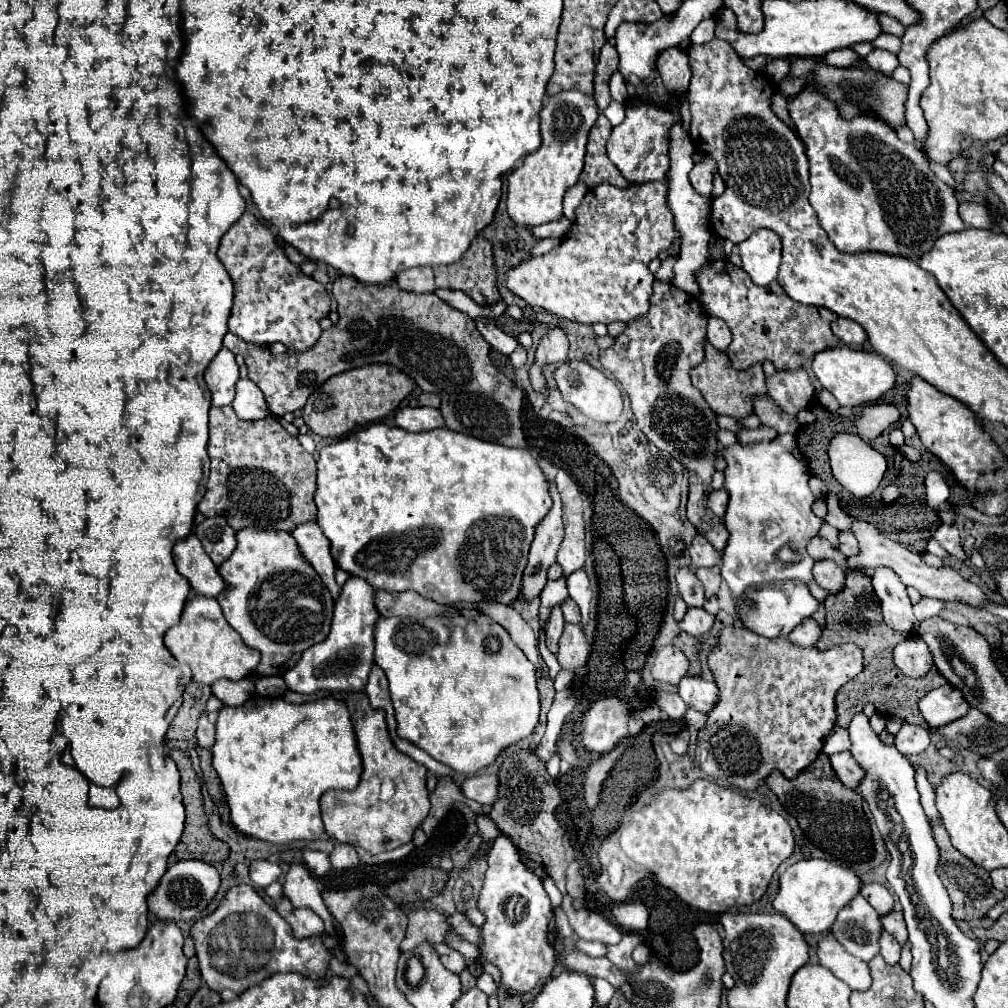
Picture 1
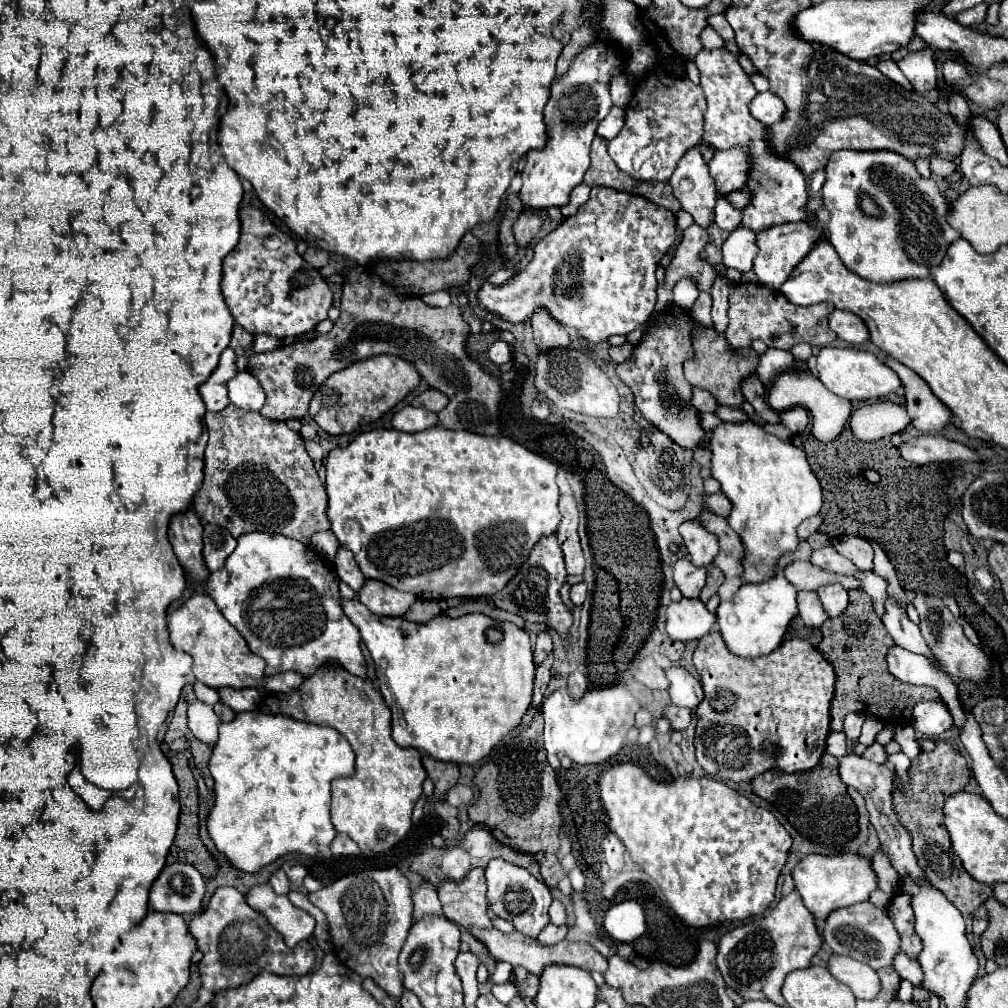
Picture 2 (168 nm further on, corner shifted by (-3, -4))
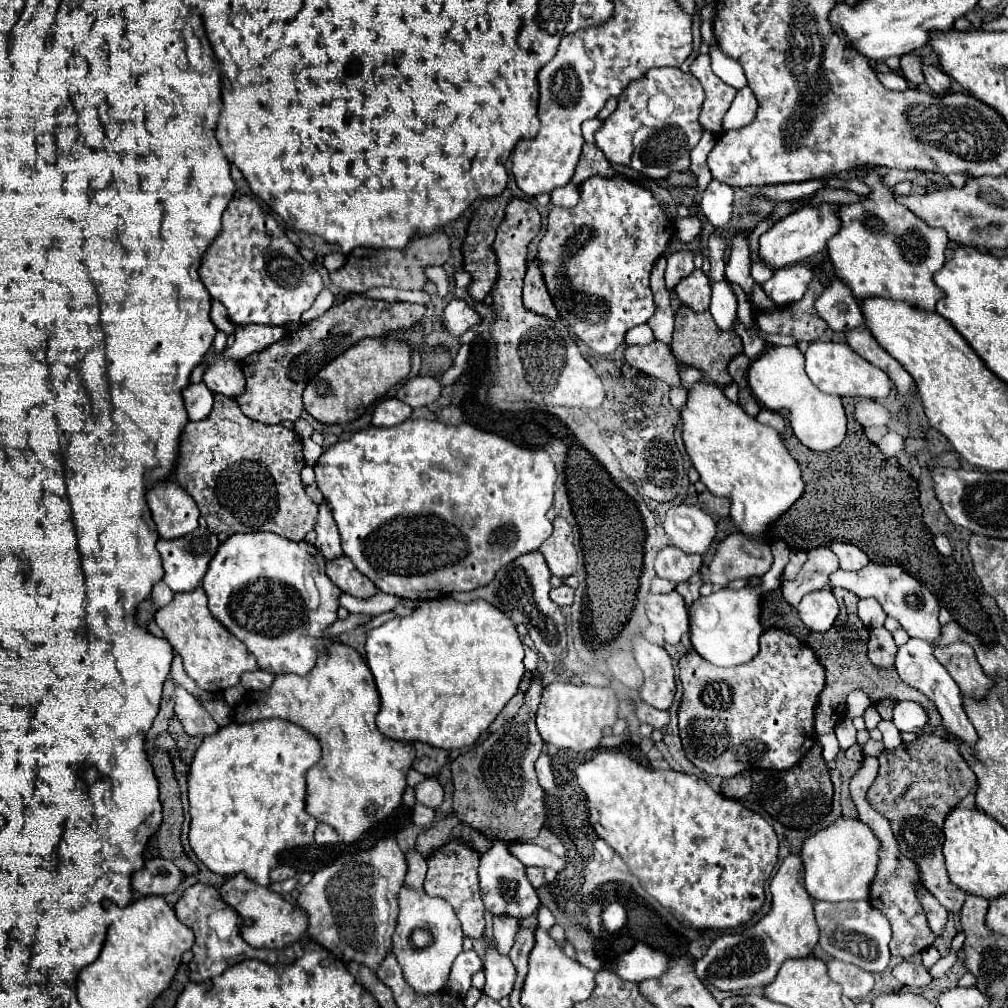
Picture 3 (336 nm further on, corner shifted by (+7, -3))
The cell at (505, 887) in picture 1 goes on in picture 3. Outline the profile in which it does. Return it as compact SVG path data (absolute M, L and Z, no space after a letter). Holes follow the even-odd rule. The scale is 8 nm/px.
M493 842L493 846L481 856L479 864L479 886L485 908L495 916L513 916L513 918L529 918L539 908L539 898L531 882L527 880L525 866L507 852L507 844Z

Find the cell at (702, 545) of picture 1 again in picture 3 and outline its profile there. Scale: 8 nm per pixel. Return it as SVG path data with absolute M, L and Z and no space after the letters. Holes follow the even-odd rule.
M679 504L667 510L665 532L671 544L685 554L705 554L715 538L715 522L697 506Z

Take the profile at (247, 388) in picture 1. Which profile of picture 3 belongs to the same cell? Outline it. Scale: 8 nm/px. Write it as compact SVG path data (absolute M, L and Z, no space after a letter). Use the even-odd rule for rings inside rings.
M213 354L207 358L209 368L203 374L203 382L215 394L223 394L227 398L239 398L245 394L245 376L237 362L223 358L221 354Z

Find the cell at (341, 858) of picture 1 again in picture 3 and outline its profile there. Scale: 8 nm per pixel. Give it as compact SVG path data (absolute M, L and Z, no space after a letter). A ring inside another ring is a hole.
M319 824L315 832L315 842L319 846L337 846L341 844L341 838L333 828L329 828L329 824Z

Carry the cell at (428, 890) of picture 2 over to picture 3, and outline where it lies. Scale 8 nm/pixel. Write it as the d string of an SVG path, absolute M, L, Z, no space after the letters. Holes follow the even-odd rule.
M409 852L407 854L407 878L405 878L405 886L411 890L421 890L423 888L423 880L425 880L425 872L427 872L427 862L419 852Z

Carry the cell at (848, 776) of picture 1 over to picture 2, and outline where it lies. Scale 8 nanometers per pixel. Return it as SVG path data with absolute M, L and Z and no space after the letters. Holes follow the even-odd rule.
M847 755L847 757L839 759L839 775L841 775L841 779L843 779L845 785L855 787L863 795L863 799L867 803L867 811L871 815L871 823L877 829L877 835L879 835L879 841L881 841L881 849L889 855L895 871L899 875L909 875L915 881L923 881L925 879L925 873L917 865L917 859L913 855L911 835L899 823L899 819L897 819L895 811L893 811L893 803L891 803L893 771L889 771L889 767L885 763L873 763L873 761L867 761L867 759L859 757L859 755Z

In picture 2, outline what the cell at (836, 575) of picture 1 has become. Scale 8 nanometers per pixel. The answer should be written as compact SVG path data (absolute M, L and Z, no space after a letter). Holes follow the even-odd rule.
M825 585L819 591L819 599L829 617L839 617L847 609L847 591L841 585Z

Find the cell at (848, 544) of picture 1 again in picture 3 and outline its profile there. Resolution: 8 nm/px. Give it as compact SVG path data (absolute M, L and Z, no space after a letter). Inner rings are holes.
M833 542L831 550L837 554L839 564L843 570L861 570L863 566L869 564L867 554L855 546L855 544L845 544L845 542Z

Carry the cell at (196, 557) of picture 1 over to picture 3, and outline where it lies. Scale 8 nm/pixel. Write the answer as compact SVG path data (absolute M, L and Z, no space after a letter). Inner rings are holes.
M171 478L147 492L147 504L163 540L183 538L199 526L197 504Z

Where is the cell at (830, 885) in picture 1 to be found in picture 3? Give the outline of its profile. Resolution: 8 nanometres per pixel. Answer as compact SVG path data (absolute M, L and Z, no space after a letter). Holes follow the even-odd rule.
M851 818L835 820L829 828L805 840L799 852L805 868L805 890L813 900L867 900L879 860L877 848L879 844L867 824Z

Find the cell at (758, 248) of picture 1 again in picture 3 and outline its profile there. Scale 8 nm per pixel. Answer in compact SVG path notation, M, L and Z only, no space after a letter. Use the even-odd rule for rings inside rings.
M833 204L807 206L785 216L775 226L771 226L765 234L761 234L757 254L765 266L769 266L771 270L779 270L783 266L789 266L789 264L795 264L795 262L801 262L819 254L827 246L827 240L837 232L837 228L839 228L839 222L837 222Z

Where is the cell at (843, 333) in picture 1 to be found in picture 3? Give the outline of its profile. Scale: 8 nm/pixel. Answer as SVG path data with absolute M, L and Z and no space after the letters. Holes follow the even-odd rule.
M837 278L819 296L815 310L833 332L849 332L863 324L863 316L853 292L849 292L849 288Z

